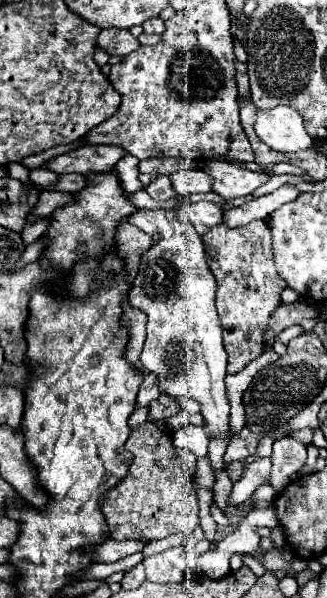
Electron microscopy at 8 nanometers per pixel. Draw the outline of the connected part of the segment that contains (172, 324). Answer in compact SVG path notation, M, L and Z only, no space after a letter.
M137 211L127 221L153 237L153 245L143 253L139 275L129 291L133 307L149 315L147 341L141 363L149 373L159 375L163 393L191 397L199 401L203 429L209 439L221 437L229 443L229 399L225 391L227 353L221 341L221 321L215 309L215 277L205 261L203 241L193 225L183 223L175 211Z

